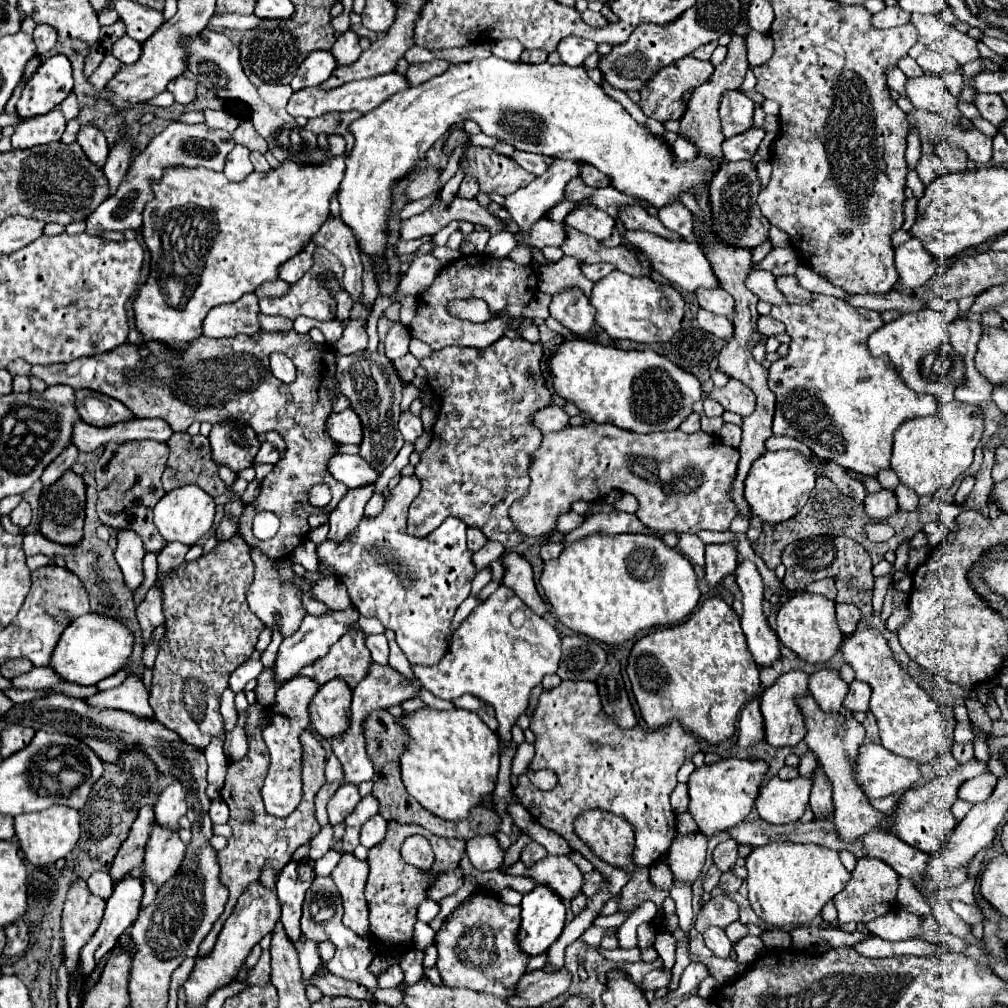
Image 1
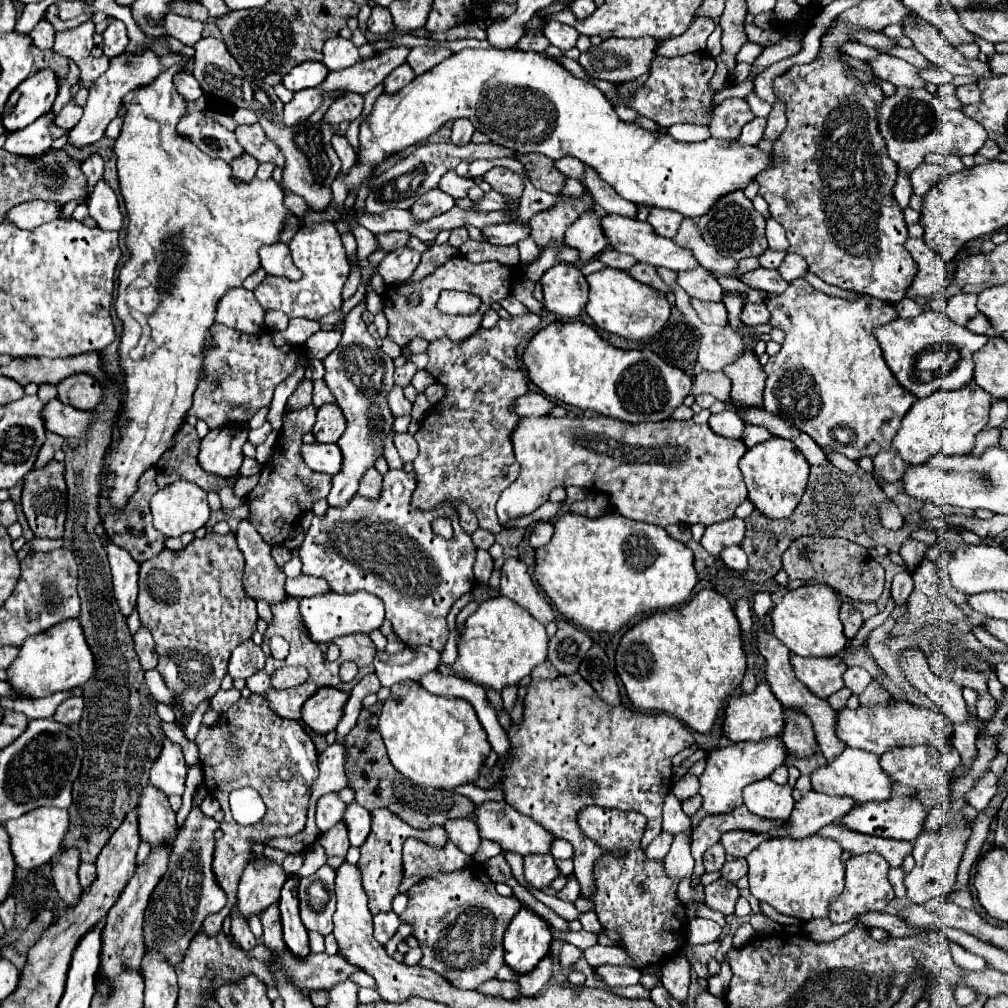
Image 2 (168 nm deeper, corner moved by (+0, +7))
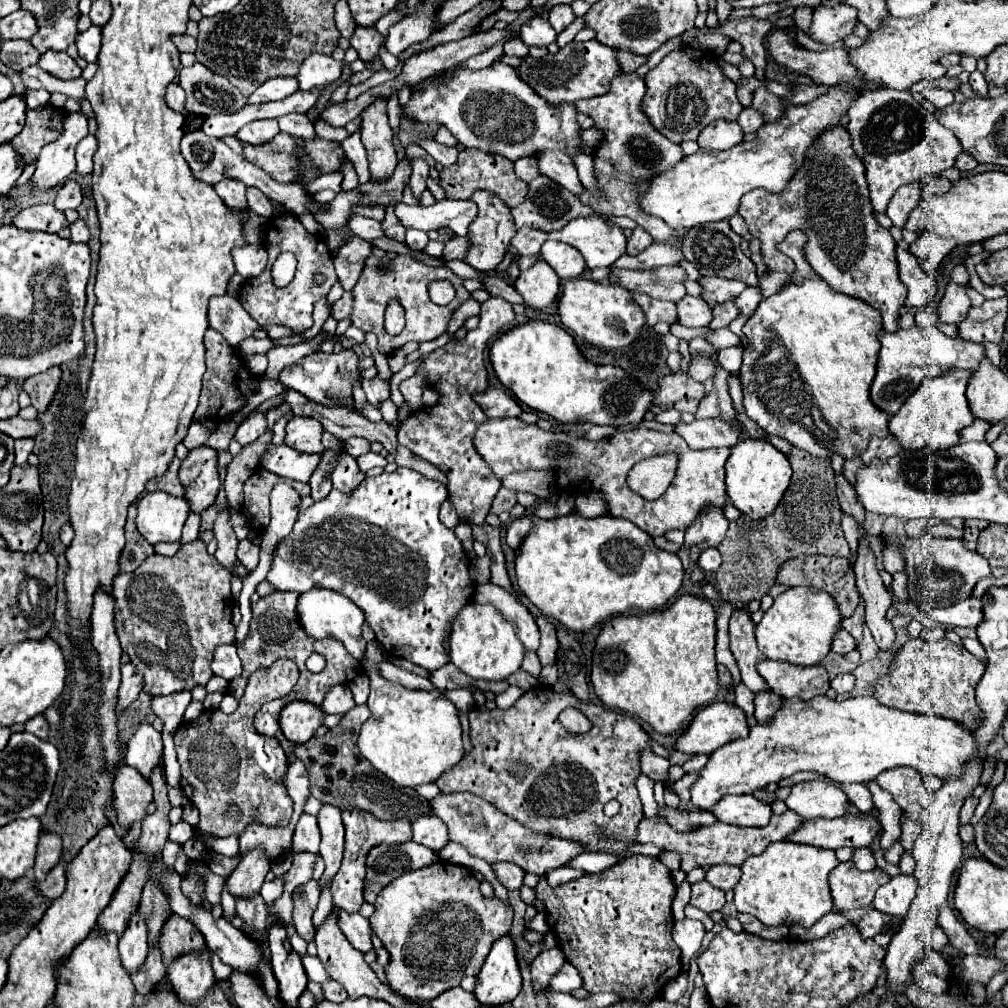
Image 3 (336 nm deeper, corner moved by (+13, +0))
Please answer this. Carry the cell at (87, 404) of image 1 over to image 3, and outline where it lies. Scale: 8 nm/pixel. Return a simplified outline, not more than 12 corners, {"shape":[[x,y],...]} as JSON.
{"shape":[[58,366],[26,378],[28,392],[38,412],[54,398],[62,372]]}

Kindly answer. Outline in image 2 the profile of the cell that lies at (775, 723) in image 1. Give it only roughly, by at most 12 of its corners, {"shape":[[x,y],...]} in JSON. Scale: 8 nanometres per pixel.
{"shape":[[763,681],[729,697],[723,723],[733,741],[781,737],[783,703]]}

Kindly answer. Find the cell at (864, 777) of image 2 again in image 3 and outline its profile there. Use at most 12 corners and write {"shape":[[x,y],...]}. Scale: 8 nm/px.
{"shape":[[832,780],[794,784],[784,800],[802,818],[844,816],[846,794]]}

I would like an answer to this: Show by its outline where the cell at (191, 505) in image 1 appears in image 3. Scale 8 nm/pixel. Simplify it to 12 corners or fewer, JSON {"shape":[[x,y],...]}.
{"shape":[[160,490],[138,500],[150,544],[178,542],[190,508]]}

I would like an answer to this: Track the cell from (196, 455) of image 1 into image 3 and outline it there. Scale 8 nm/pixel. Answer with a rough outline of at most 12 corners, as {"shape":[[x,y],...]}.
{"shape":[[174,458],[162,476],[148,482],[148,490],[184,496],[178,480],[180,460]]}

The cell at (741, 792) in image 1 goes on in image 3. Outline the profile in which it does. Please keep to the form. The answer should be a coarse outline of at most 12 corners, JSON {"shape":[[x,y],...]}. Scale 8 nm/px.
{"shape":[[872,696],[784,700],[710,754],[692,804],[816,772],[960,778],[978,740]]}

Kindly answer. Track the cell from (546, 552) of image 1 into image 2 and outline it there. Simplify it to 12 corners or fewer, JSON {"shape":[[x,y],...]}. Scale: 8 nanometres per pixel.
{"shape":[[537,523],[531,545],[543,547],[553,537],[553,523]]}

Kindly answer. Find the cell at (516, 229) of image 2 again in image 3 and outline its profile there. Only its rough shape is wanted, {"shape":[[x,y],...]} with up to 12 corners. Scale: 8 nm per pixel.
{"shape":[[452,236],[444,246],[442,258],[456,260],[468,252],[470,242]]}

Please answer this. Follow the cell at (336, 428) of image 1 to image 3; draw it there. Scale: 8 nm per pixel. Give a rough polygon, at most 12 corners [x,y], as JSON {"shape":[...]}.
{"shape":[[292,418],[284,442],[306,454],[322,454],[322,424]]}

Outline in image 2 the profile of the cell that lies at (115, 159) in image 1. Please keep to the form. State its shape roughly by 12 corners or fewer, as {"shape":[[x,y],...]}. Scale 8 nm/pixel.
{"shape":[[105,179],[87,201],[101,229],[119,231],[123,217],[117,193]]}

